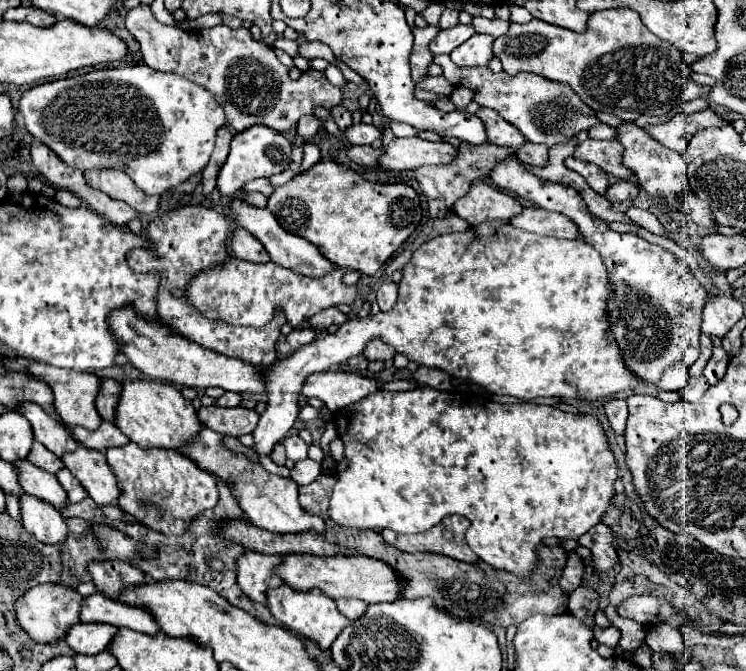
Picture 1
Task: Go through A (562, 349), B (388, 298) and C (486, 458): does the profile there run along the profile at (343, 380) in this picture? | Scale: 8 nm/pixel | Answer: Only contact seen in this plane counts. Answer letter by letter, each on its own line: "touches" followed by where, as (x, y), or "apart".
A: touches (314, 374)
B: apart
C: touches (357, 402)

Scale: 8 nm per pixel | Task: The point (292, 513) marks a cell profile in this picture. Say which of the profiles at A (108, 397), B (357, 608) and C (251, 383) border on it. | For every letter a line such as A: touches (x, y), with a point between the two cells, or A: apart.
A: touches (190, 438)
B: apart
C: apart

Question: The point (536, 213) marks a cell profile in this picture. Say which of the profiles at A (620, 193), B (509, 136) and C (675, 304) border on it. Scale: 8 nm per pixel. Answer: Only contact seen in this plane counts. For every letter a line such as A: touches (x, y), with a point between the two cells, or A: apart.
A: apart
B: apart
C: touches (557, 212)

